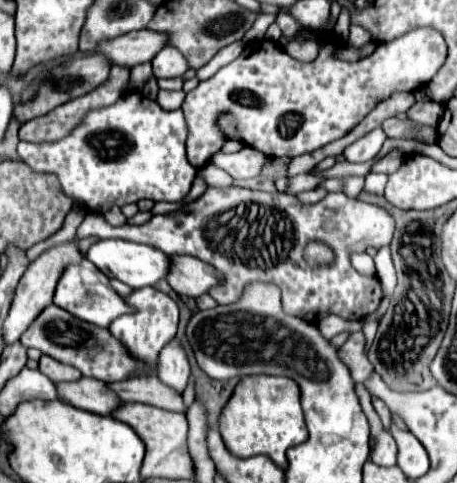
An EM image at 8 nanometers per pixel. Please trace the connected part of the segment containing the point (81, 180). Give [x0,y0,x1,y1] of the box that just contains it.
[17,92,197,214]

